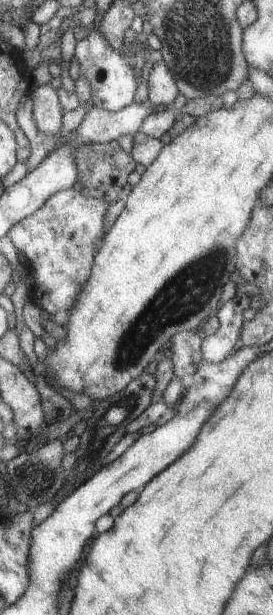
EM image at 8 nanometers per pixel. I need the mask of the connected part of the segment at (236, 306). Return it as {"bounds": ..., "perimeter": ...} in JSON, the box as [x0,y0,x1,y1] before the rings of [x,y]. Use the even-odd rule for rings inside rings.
{"bounds":[202,293,251,363],"perimeter":[[[236,293],[233,299],[222,303],[214,313],[219,318],[220,327],[202,340],[202,355],[209,363],[221,363],[239,347],[240,332],[243,326],[243,313],[249,308],[251,297]]]}

